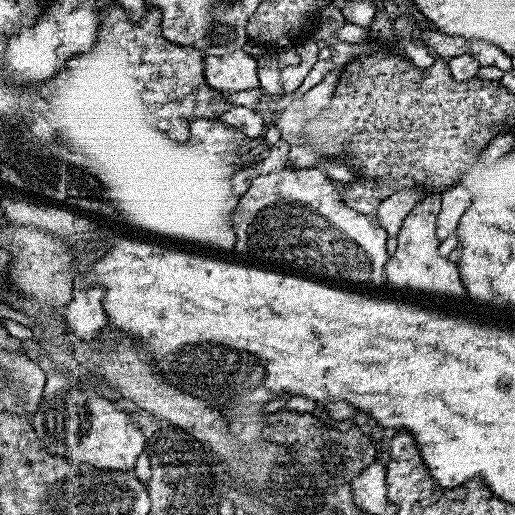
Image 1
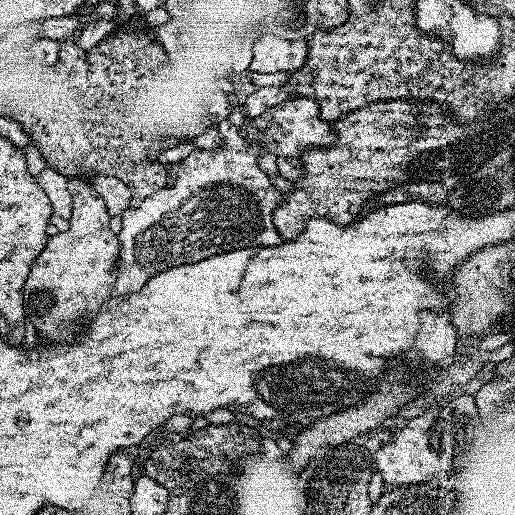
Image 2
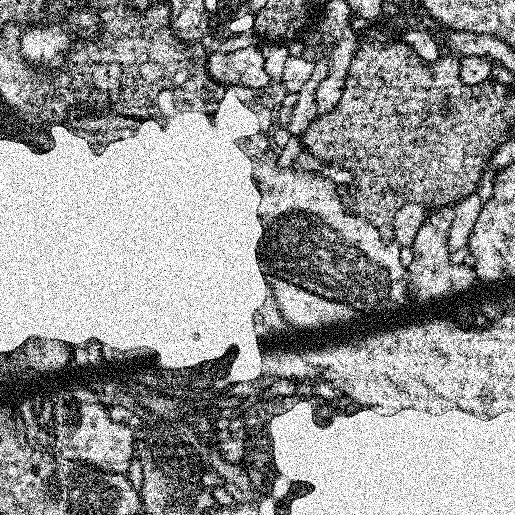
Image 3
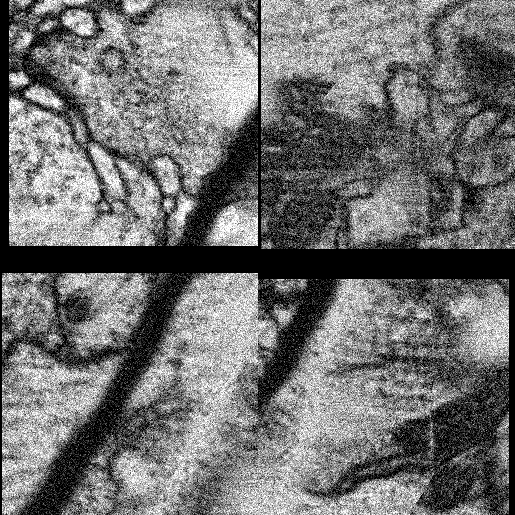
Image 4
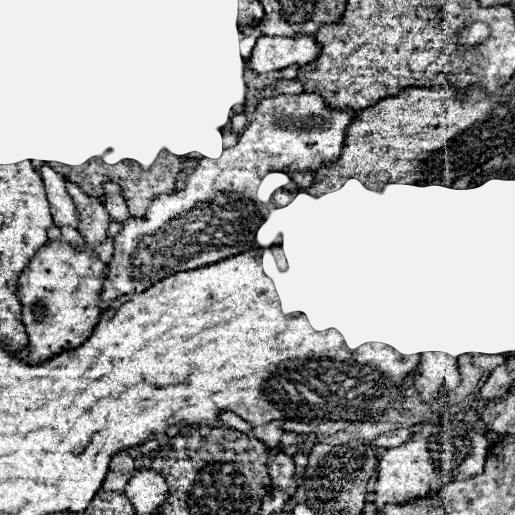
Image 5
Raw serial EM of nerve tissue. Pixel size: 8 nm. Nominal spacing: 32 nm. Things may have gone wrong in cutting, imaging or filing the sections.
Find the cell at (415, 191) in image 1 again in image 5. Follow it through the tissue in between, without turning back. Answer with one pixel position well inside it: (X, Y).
(116, 209)

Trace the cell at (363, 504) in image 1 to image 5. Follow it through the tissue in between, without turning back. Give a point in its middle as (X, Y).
(146, 489)

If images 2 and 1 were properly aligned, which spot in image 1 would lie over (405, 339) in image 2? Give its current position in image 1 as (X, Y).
(116, 318)

